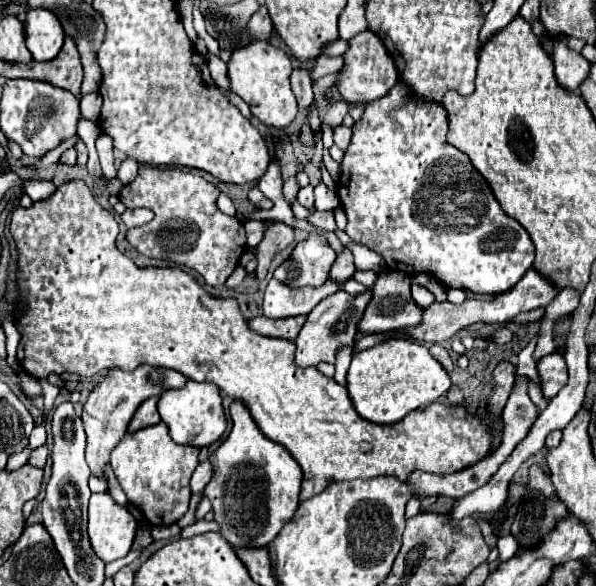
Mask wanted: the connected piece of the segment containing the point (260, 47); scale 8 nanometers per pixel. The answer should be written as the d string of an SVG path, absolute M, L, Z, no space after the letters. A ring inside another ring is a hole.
M254 41L248 47L236 49L228 61L228 81L230 81L230 91L240 95L254 117L258 117L262 123L274 129L284 129L288 127L296 113L298 113L298 103L296 95L290 89L290 73L292 73L292 61L290 57L270 45L268 41Z

